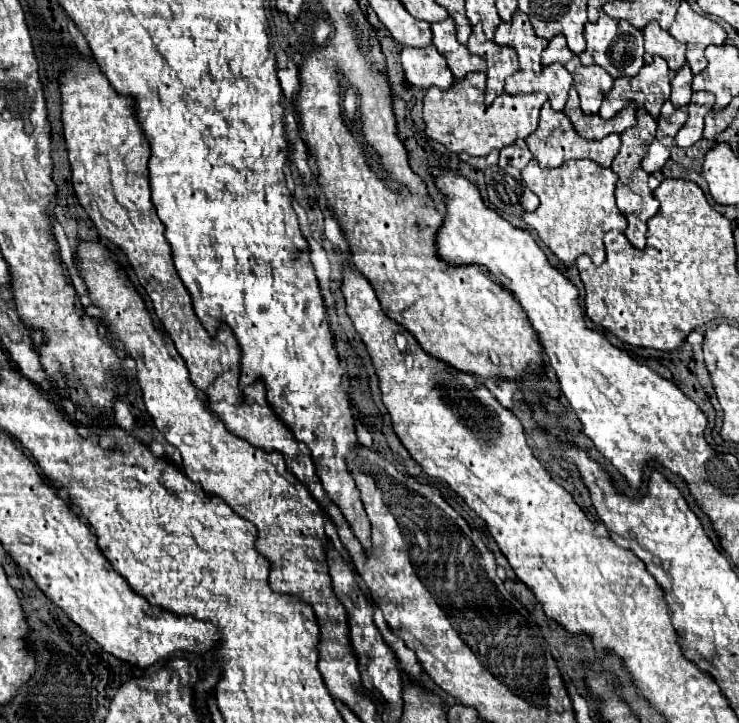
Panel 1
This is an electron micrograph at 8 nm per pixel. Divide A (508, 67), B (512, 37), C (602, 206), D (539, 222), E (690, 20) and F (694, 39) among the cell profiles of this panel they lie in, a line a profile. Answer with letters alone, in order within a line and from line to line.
A
B
C D
E F

